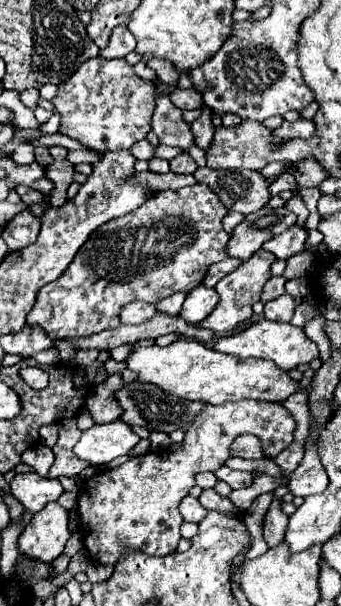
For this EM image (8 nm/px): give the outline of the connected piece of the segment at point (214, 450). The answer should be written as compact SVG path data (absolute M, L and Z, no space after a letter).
M237 401L223 405L205 405L185 431L185 439L173 451L147 453L133 457L117 469L103 471L85 481L79 499L79 531L89 555L98 563L115 567L127 550L137 549L163 557L177 549L183 517L179 503L195 487L197 473L215 473L231 457L231 441L239 434L253 434L261 439L263 457L275 459L293 441L295 419L281 403Z

